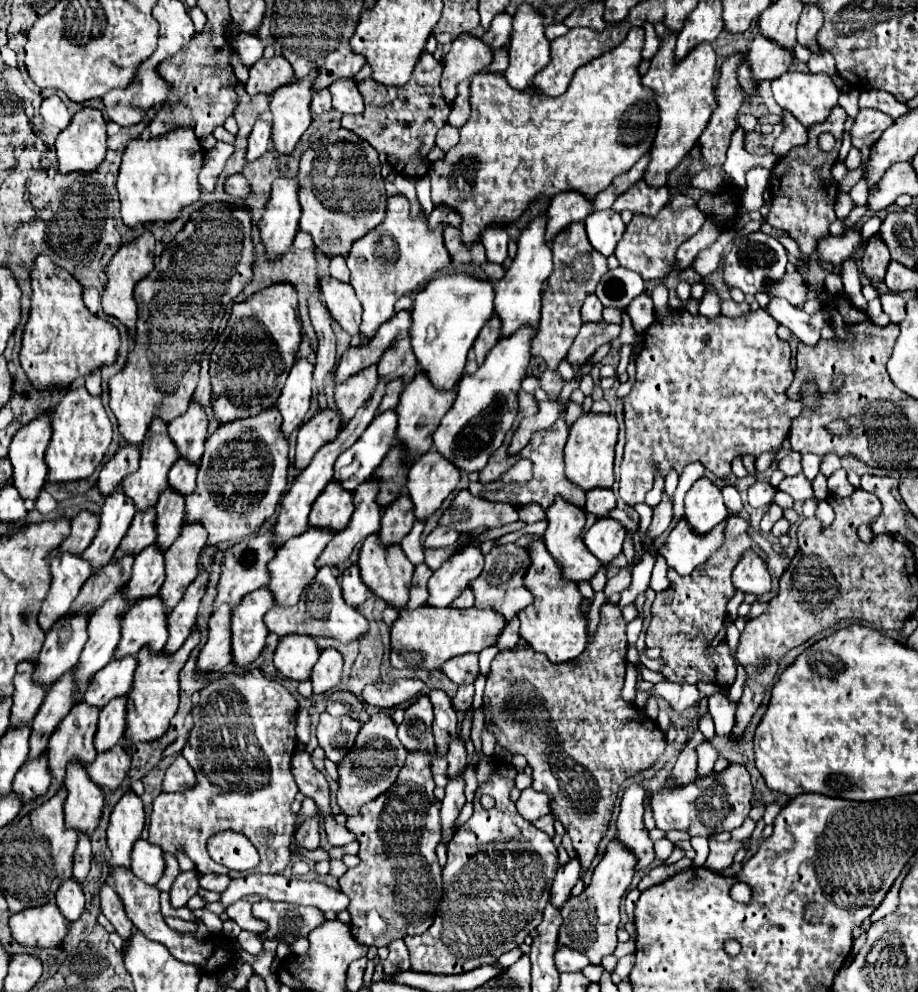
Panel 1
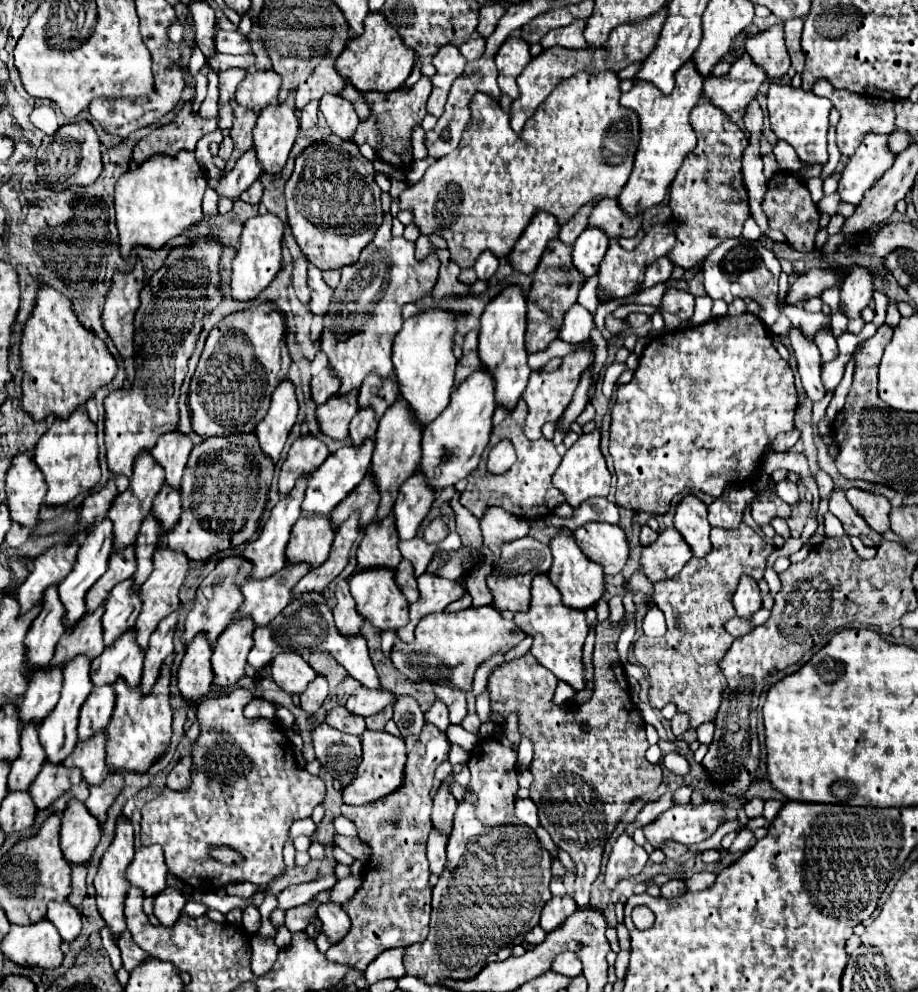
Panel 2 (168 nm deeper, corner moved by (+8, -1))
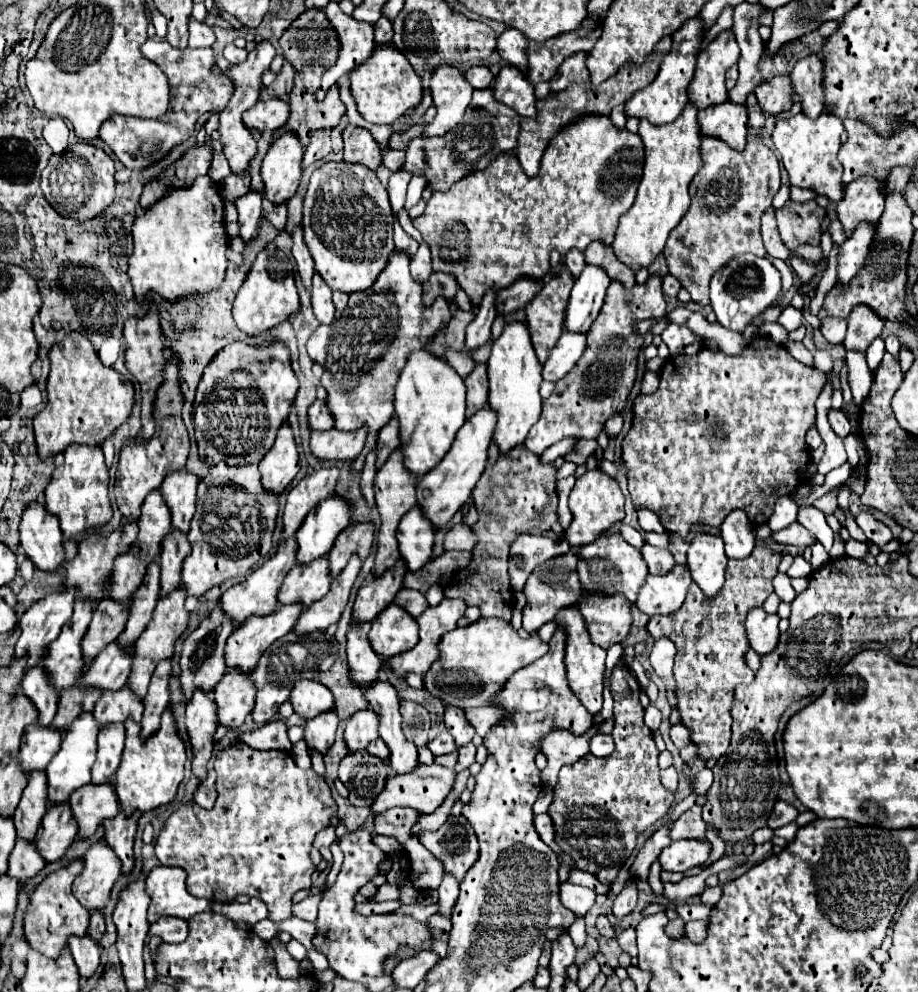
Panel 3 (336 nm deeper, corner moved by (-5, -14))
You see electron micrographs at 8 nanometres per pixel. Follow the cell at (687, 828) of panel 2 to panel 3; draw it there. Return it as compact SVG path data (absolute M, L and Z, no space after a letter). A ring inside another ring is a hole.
M673 840L661 850L659 862L663 870L685 872L693 866L701 866L711 854L711 842L707 840Z

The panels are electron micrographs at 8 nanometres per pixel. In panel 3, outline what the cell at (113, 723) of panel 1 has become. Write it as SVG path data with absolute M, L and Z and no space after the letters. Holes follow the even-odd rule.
M111 782L85 784L71 794L69 802L79 824L77 836L81 838L91 836L105 818L115 818L119 812L119 800Z

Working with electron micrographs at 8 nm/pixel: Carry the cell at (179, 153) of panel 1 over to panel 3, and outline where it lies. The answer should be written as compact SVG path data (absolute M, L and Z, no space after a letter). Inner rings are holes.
M197 176L195 182L189 188L169 188L163 198L159 198L155 204L151 204L141 216L133 222L133 242L135 250L129 258L129 278L135 290L137 298L143 298L149 290L161 294L167 300L175 300L179 296L207 292L211 288L217 288L217 284L223 280L225 268L227 268L227 232L223 228L223 198L219 192L219 186L209 176Z

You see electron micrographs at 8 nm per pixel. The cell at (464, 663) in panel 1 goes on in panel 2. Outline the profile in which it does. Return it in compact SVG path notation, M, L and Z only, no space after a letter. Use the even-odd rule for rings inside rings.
M436 685L434 693L440 701L444 701L444 705L448 705L448 717L452 725L460 725L466 717L466 695L456 689L456 687L448 687L448 685Z

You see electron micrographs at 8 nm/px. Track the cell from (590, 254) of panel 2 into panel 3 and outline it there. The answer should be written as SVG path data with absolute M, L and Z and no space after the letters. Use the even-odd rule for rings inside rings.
M585 266L585 270L581 272L571 290L569 306L565 310L567 330L589 330L589 326L593 324L603 306L609 282L611 278L601 266Z

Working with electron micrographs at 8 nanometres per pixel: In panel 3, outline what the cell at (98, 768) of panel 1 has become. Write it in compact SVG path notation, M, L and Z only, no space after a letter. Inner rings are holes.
M119 812L115 818L105 820L105 842L115 850L123 864L123 872L129 872L133 868L133 838L135 828L141 812L133 812L131 816Z

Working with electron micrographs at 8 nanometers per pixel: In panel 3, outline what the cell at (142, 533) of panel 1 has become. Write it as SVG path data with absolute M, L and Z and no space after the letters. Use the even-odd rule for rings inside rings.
M103 598L99 602L81 646L87 662L95 658L109 642L113 642L121 634L127 616L129 616L129 604L115 602L113 598Z

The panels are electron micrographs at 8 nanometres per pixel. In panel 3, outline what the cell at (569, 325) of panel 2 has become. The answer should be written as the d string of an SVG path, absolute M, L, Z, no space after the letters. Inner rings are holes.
M565 330L559 338L553 354L549 354L549 362L543 364L543 378L557 382L563 378L581 358L587 348L587 334L585 332L569 332Z

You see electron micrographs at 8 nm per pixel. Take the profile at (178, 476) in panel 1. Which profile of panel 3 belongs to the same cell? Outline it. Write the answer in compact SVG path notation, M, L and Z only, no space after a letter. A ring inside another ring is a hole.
M171 530L161 542L161 596L179 588L181 584L181 564L183 558L191 552L187 534L181 530Z

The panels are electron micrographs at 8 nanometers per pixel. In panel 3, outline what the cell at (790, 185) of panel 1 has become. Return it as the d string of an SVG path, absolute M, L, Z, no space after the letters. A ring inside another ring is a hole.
M789 200L783 208L777 210L777 228L781 240L789 250L795 250L803 244L819 246L825 216L827 216L825 208L821 208L815 200L811 202Z

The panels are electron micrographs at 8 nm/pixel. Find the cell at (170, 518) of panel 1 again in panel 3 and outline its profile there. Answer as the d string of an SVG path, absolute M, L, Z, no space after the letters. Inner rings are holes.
M151 562L147 568L147 574L143 578L143 584L137 588L137 592L133 594L133 606L131 606L131 614L129 620L125 624L125 630L119 636L119 644L121 646L133 646L135 640L141 636L141 632L145 630L145 626L151 620L151 614L155 610L161 586L159 586L159 564Z

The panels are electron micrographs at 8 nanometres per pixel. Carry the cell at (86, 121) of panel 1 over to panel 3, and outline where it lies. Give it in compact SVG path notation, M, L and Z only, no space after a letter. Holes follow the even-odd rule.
M77 142L63 154L53 154L47 168L41 174L41 190L45 200L67 218L77 222L93 218L105 210L115 198L115 166L113 160L97 146Z

